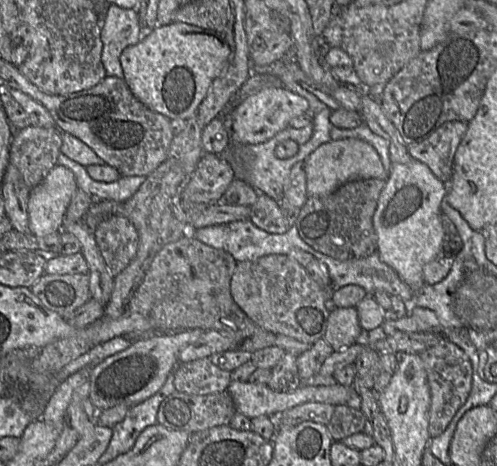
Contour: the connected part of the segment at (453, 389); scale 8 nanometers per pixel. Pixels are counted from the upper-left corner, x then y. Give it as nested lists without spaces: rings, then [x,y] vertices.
[[[446,337],[420,354],[427,374],[431,402],[428,431],[431,438],[441,435],[466,402],[472,388],[472,364],[467,354]]]

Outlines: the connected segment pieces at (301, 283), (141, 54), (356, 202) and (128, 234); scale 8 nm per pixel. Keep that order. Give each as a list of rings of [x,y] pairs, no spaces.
[[[268,254],[255,260],[237,262],[230,291],[234,301],[254,323],[274,334],[282,334],[309,344],[324,338],[329,314],[335,307],[331,296],[310,277],[305,267],[287,254]]]
[[[172,22],[146,31],[137,44],[123,50],[120,63],[123,78],[139,101],[170,119],[186,120],[196,114],[229,53],[227,43],[215,32],[183,22]]]
[[[369,178],[346,182],[330,194],[308,197],[295,226],[301,239],[313,249],[336,260],[357,260],[377,250],[373,215],[387,180]]]
[[[113,214],[98,223],[94,235],[106,266],[115,277],[136,255],[139,237],[134,224],[122,214]]]

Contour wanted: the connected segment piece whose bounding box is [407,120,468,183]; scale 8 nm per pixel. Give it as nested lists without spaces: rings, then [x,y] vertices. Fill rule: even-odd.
[[[468,122],[443,123],[427,139],[407,145],[410,156],[427,165],[442,182],[450,182],[456,150],[468,128]]]

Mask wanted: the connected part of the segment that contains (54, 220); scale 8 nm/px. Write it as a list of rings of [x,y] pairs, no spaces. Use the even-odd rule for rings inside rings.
[[[63,165],[53,167],[44,180],[30,189],[31,233],[41,237],[62,230],[68,206],[78,189],[74,173]]]

